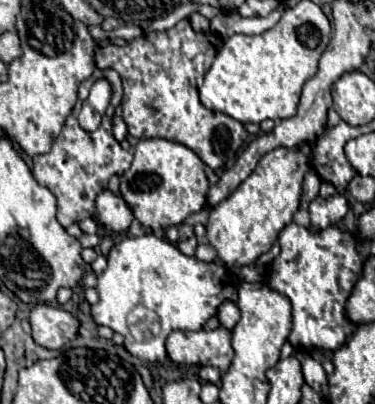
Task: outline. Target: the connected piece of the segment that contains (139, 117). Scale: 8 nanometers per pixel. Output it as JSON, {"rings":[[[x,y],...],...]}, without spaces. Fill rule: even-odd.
{"rings":[[[181,20],[167,32],[147,32],[125,46],[105,44],[95,52],[97,68],[113,68],[123,82],[123,120],[135,138],[165,138],[191,148],[209,168],[223,168],[235,160],[247,140],[247,130],[235,118],[213,112],[199,102],[197,86],[211,67],[221,48],[215,34],[199,34],[187,20]]]}

